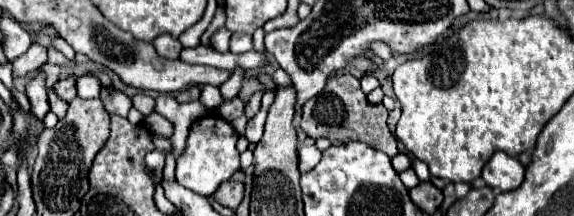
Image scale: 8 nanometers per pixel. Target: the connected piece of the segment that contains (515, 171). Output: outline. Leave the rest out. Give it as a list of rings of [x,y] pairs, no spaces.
[[[495,152],[493,158],[483,168],[483,180],[495,192],[515,190],[525,180],[525,166],[505,152]]]

